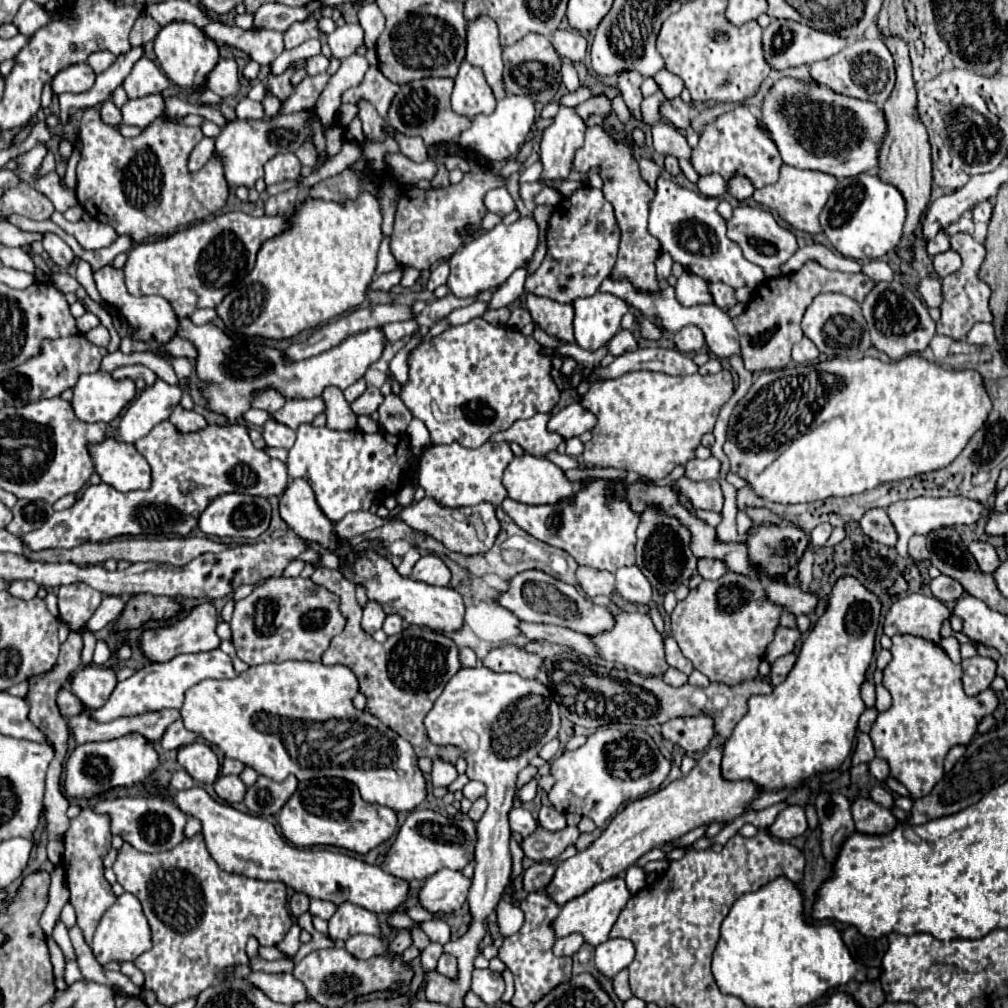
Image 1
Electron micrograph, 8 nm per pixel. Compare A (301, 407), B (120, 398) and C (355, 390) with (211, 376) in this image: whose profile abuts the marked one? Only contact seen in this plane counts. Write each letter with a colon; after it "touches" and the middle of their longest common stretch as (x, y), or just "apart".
A: touches (303, 398)
B: apart
C: touches (353, 383)

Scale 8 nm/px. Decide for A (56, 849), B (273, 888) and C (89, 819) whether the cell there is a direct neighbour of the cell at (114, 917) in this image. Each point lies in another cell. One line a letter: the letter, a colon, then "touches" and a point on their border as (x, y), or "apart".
A: apart
B: touches (147, 922)
C: touches (99, 920)

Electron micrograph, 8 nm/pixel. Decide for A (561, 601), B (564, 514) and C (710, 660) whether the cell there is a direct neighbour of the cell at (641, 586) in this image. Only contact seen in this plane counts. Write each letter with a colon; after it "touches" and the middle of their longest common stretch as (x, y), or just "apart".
A: apart
B: touches (624, 566)
C: apart

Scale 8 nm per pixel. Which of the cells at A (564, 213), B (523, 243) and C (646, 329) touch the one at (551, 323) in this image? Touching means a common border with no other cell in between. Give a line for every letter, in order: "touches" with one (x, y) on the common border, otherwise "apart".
A: touches (548, 298)
B: apart
C: apart

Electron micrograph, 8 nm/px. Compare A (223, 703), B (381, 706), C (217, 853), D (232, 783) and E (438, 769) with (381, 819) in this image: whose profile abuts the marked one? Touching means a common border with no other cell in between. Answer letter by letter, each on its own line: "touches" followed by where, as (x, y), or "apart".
A: touches (355, 786)
B: apart
C: touches (299, 846)
D: apart
E: apart

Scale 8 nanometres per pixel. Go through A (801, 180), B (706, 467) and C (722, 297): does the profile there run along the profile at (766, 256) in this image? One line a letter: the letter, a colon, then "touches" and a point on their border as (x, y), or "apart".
A: touches (767, 209)
B: apart
C: apart

